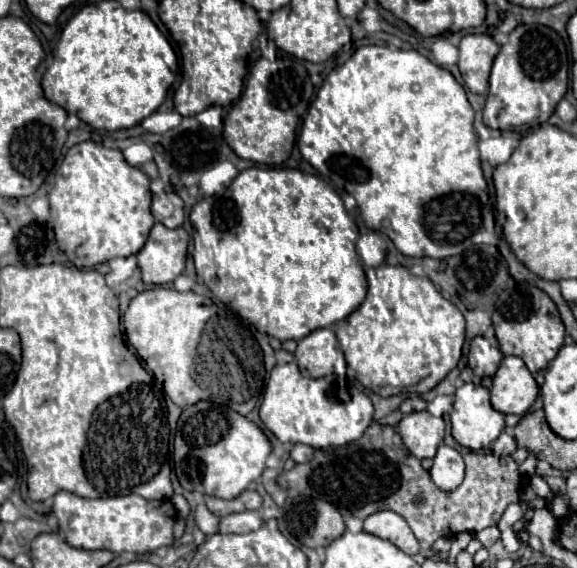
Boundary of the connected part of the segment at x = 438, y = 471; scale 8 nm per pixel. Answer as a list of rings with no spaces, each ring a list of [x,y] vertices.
[[[440,445],[438,453],[434,457],[434,465],[430,469],[430,477],[436,483],[436,487],[444,493],[450,493],[454,489],[460,487],[462,479],[464,479],[464,461],[462,455],[448,447],[448,445]]]

